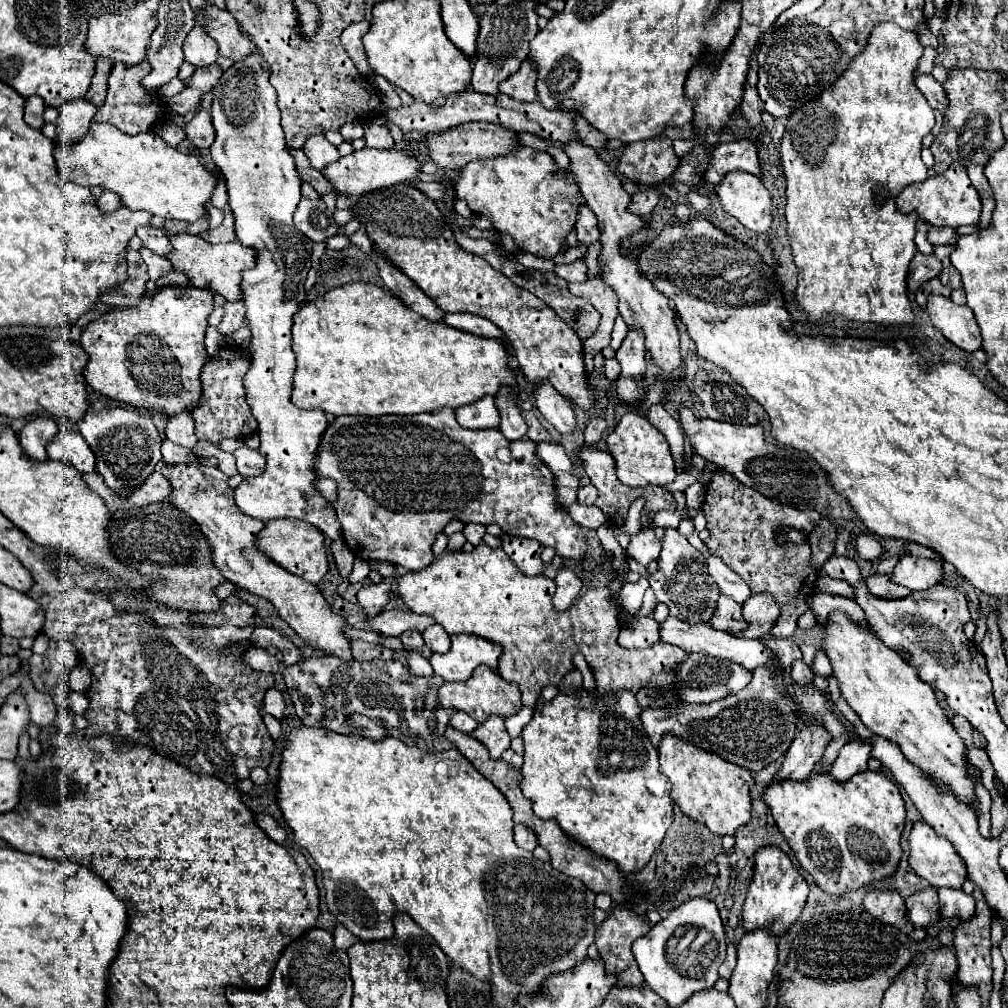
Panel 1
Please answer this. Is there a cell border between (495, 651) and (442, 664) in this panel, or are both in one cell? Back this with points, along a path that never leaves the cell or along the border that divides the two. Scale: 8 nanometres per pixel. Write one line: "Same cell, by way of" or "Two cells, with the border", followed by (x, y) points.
Same cell, by way of (462, 665)

